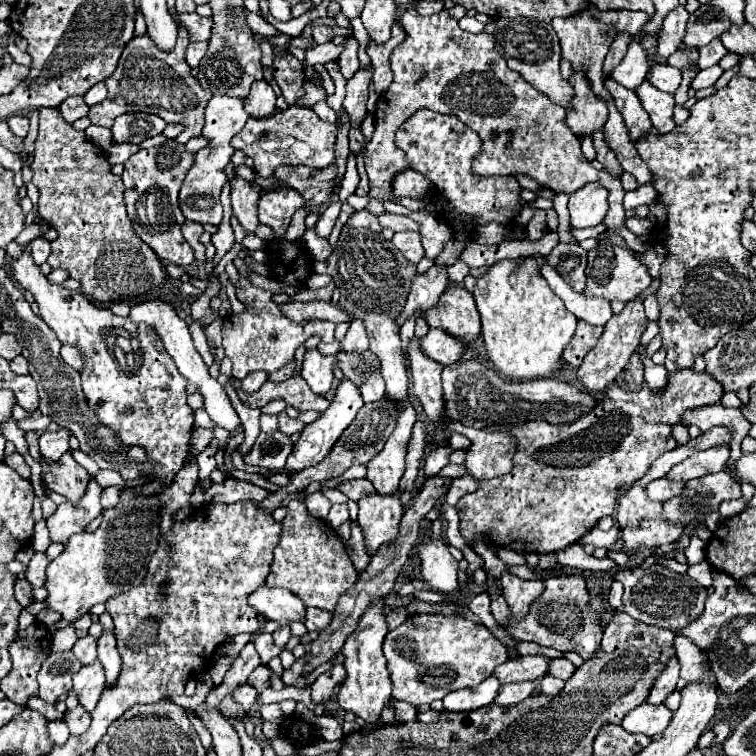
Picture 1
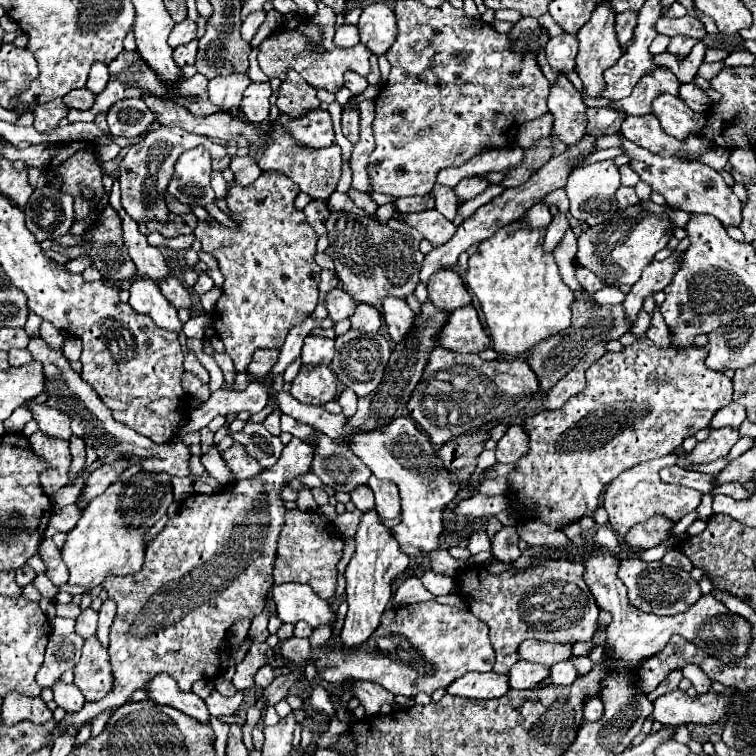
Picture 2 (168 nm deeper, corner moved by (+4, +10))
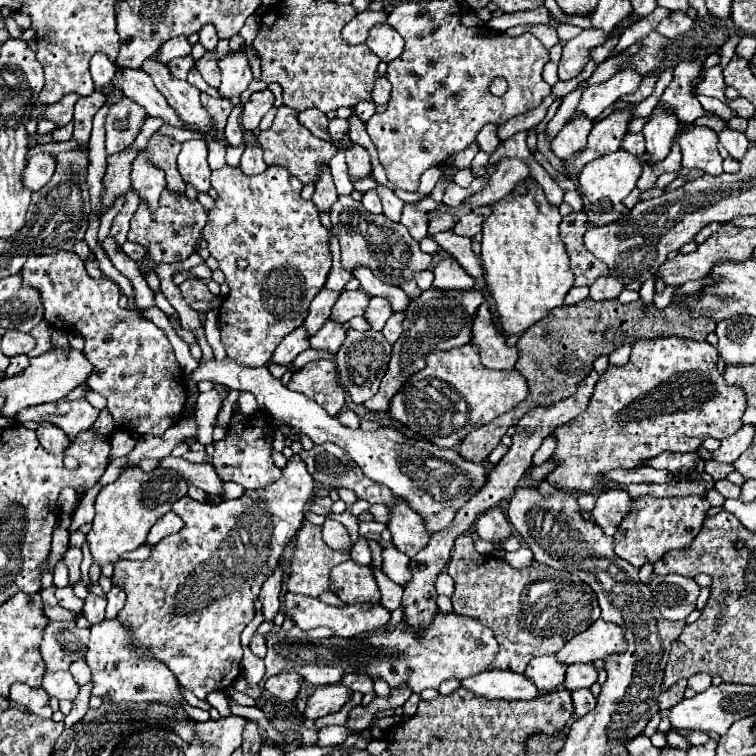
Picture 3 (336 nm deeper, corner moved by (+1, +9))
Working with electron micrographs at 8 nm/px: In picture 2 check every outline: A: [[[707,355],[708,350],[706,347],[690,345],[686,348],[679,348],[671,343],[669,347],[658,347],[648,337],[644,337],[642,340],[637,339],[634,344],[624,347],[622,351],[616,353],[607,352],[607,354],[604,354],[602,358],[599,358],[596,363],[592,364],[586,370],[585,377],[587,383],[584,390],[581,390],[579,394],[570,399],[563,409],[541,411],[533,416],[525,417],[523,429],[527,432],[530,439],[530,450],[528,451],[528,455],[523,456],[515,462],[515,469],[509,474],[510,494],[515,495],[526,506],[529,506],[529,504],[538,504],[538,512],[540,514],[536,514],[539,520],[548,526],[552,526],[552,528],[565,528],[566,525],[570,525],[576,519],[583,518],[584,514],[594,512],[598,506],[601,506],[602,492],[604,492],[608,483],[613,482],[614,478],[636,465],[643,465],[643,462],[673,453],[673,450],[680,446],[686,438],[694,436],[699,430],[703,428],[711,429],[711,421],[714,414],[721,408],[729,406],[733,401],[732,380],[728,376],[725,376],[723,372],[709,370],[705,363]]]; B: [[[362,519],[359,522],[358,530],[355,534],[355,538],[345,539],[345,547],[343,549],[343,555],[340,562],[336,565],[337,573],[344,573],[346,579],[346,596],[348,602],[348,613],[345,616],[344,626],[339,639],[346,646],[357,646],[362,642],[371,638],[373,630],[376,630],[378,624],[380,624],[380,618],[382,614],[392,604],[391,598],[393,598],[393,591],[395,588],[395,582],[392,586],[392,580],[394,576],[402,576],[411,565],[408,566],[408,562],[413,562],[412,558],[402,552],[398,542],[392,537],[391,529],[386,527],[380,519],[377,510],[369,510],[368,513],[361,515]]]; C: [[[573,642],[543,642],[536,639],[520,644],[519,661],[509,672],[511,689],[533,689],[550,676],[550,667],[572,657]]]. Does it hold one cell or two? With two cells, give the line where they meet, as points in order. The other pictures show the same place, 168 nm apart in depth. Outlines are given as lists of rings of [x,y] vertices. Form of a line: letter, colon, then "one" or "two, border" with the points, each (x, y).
A: one
B: two, border (355, 538), (355, 549), (344, 570), (345, 572)
C: two, border (519, 660), (527, 659), (549, 667)

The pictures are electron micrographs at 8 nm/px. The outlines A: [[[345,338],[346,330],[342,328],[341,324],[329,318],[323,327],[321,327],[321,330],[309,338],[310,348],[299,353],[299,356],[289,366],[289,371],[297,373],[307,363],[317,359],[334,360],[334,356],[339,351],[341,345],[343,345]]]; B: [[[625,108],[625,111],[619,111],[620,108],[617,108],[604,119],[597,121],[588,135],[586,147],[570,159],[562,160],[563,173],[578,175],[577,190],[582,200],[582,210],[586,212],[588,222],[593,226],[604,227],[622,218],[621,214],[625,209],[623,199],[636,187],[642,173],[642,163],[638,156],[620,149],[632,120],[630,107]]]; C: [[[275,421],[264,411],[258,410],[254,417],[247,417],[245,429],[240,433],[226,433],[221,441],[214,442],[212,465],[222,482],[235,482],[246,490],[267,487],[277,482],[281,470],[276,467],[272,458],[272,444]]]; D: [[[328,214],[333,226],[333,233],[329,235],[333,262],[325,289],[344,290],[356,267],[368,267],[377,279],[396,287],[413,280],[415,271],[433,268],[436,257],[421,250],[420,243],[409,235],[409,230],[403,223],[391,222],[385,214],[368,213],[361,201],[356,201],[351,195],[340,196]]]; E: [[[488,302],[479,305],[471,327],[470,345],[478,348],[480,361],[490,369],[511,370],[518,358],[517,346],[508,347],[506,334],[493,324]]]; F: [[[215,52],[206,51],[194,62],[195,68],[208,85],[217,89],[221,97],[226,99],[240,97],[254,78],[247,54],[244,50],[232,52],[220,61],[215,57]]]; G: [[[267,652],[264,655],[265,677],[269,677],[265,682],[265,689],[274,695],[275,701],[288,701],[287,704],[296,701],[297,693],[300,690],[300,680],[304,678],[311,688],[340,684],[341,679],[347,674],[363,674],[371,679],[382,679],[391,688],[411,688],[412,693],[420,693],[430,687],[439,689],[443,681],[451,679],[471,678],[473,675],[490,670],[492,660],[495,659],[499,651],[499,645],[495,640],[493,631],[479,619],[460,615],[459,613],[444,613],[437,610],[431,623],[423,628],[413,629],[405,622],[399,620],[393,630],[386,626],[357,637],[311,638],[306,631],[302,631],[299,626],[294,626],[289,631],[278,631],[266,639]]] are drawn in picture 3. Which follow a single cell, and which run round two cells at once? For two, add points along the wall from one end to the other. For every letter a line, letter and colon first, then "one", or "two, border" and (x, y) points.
A: two, border (310, 348), (328, 351), (333, 356)
B: two, border (619, 148), (591, 160), (579, 172), (579, 175)
C: one
D: two, border (333, 232), (339, 246), (340, 264), (351, 274)
E: one
F: two, border (219, 60), (220, 82), (217, 88)
G: two, border (269, 677), (279, 671), (294, 671), (302, 677)

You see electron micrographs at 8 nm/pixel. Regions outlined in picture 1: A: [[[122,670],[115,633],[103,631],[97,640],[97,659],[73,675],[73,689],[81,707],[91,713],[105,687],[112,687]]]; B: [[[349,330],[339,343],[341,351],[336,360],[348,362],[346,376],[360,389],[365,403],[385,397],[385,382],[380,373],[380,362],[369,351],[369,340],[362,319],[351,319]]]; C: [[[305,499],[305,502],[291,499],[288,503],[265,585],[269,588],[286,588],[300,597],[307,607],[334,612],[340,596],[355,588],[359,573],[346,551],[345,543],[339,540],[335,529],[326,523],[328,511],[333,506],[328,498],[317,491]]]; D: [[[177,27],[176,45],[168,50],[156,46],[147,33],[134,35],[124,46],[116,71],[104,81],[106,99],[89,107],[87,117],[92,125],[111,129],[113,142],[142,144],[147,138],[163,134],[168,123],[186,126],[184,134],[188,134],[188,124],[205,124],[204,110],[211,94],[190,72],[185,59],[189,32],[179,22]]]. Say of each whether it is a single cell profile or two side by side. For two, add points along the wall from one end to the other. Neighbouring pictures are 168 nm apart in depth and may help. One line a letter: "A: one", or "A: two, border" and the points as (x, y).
A: two, border (97, 658), (104, 672), (105, 686)
B: two, border (368, 350), (360, 352), (341, 351)
C: two, border (305, 502), (305, 507), (315, 517), (325, 521)
D: two, border (167, 123), (155, 113), (132, 111), (119, 115), (113, 121), (110, 126), (111, 128)

